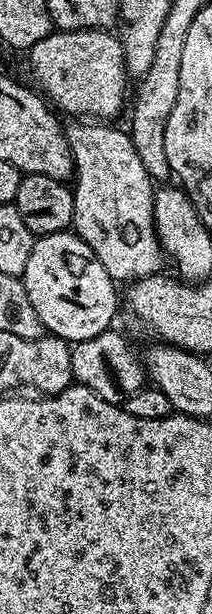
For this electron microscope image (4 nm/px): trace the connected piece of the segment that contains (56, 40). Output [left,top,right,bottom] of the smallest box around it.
[29,30,129,120]

